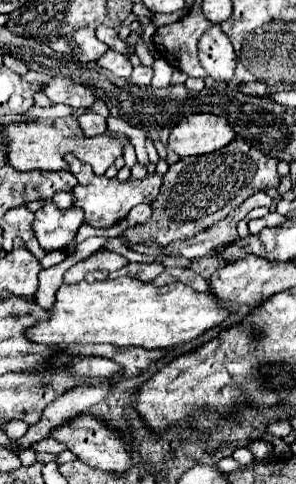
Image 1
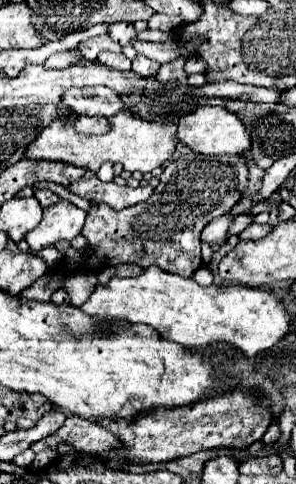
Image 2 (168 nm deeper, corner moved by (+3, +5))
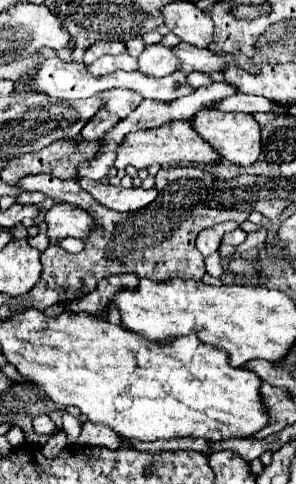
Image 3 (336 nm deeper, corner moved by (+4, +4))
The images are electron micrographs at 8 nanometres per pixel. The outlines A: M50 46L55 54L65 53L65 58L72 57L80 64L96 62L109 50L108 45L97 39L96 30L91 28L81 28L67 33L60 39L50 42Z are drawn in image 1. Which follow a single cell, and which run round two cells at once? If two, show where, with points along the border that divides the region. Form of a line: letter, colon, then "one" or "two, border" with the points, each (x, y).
A: one

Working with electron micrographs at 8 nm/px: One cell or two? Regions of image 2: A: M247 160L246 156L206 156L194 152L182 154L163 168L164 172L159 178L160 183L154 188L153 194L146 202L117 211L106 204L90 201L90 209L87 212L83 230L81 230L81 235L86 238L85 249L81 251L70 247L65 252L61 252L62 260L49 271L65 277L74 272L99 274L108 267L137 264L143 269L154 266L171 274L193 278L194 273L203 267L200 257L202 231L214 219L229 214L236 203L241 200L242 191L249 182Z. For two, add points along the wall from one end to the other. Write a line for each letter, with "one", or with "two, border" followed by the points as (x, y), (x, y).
A: one

